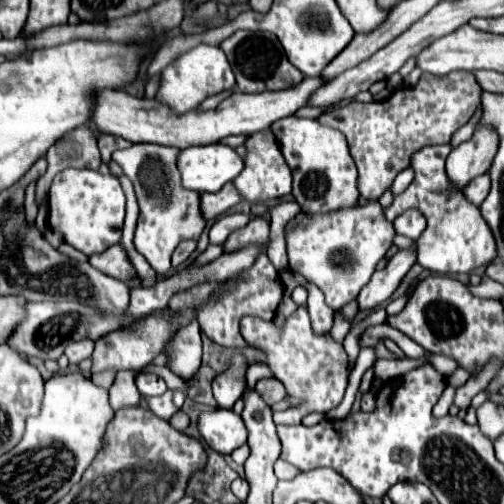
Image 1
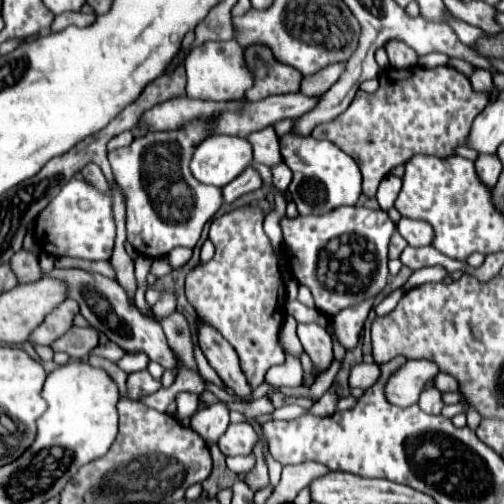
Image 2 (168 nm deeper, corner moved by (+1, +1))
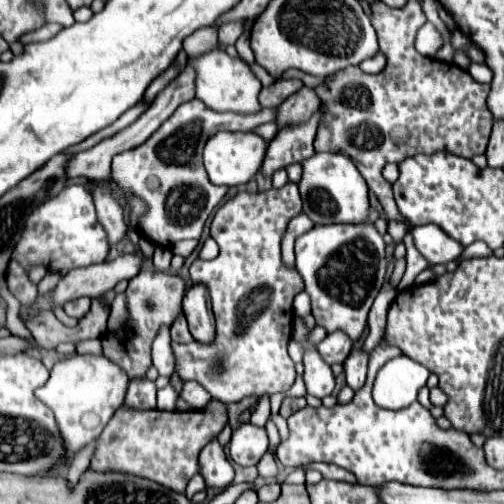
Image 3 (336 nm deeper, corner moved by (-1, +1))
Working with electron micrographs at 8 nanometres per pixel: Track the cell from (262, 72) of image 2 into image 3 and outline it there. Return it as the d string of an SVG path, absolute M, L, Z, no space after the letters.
M284 80L284 82L274 82L268 88L260 90L260 106L264 108L276 108L280 106L290 94L294 94L296 90L300 90L304 84L302 80Z

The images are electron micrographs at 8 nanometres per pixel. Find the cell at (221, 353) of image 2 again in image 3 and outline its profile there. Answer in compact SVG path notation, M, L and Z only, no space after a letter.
M200 284L192 286L182 300L182 310L194 340L202 344L212 344L216 338L216 322L214 322L206 288Z

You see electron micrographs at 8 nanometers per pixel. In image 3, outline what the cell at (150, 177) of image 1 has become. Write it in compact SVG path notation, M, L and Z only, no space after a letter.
M194 98L178 106L176 114L172 114L172 118L168 118L168 122L148 138L148 142L118 154L112 160L114 182L146 204L146 212L138 218L140 232L160 248L172 248L176 242L186 238L198 240L204 222L228 192L226 186L210 184L202 166L202 148L206 140L220 130L252 132L260 124L274 122L276 114L278 108L262 108L254 114L214 112Z

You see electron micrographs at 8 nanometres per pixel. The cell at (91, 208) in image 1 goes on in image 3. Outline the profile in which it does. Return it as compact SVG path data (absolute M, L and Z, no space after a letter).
M72 184L66 186L56 198L50 198L30 214L30 218L26 220L24 234L16 244L12 256L26 270L32 264L42 264L52 272L60 272L62 268L72 270L106 262L108 254L110 254L110 242L96 218L92 194L84 186Z

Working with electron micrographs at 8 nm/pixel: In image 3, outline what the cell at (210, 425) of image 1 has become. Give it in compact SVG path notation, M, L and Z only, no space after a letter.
M242 424L232 432L230 438L230 456L240 466L254 466L268 450L266 428L254 424Z

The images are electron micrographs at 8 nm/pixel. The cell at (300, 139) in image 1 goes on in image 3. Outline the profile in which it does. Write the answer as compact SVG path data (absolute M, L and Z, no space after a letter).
M316 152L302 162L302 180L298 182L304 202L302 212L314 224L338 224L338 222L366 222L368 216L368 186L354 162L338 152Z

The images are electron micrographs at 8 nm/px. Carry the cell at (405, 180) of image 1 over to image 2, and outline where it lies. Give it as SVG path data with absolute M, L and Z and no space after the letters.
M386 176L382 182L380 182L380 186L378 186L378 194L376 194L376 200L378 200L378 204L380 204L380 208L384 210L384 212L388 212L392 206L394 206L394 200L396 200L396 196L398 196L398 192L400 192L400 178L396 178L396 176Z

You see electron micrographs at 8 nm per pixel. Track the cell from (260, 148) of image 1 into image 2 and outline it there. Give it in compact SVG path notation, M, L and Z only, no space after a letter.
M282 162L282 164L278 164L276 168L272 168L272 182L274 182L274 186L278 188L278 190L286 190L288 188L288 184L290 184L290 180L292 180L292 172L290 172L290 168Z

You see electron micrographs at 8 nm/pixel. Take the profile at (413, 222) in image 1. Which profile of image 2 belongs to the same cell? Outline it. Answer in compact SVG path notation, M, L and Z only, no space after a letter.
M402 218L398 222L398 232L402 238L408 242L408 246L420 248L420 246L430 246L434 240L434 230L428 222L424 220L412 220L412 218Z

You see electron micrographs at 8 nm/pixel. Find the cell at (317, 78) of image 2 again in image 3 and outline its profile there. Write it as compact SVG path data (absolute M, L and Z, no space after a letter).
M304 86L280 104L280 114L276 118L276 124L280 128L288 126L288 124L300 124L300 122L308 120L320 106L322 106L322 102L320 102L316 90Z

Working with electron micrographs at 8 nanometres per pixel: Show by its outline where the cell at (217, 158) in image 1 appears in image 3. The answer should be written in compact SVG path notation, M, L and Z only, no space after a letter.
M218 132L214 134L206 146L204 146L204 168L208 172L208 178L212 184L224 184L224 186L240 186L252 180L264 160L266 142L254 132Z

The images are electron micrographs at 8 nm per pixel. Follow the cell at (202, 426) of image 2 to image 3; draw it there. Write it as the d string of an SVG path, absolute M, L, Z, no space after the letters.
M218 436L212 438L200 452L200 470L206 480L206 486L226 488L234 478L234 468L230 466Z

